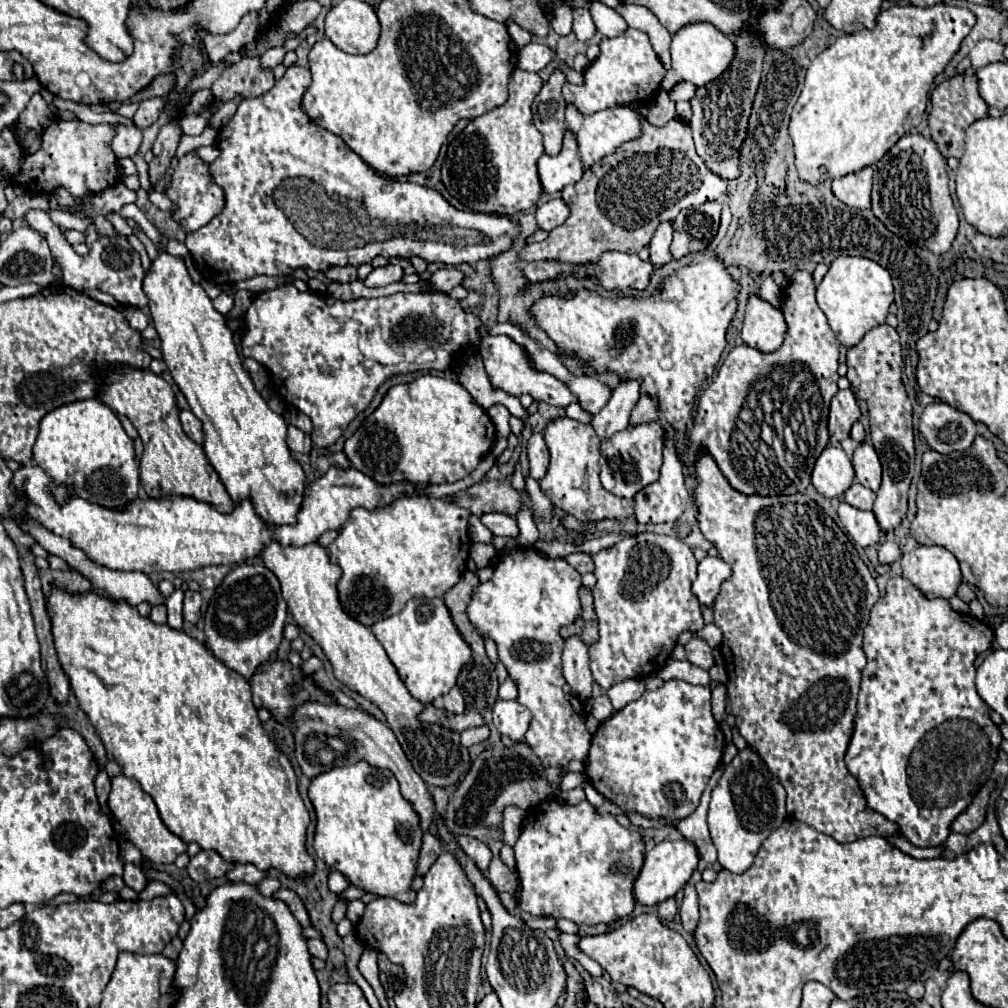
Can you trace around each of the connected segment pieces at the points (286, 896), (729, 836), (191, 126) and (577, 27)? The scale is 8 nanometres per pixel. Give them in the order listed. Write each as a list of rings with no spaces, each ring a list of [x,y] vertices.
[[[280,889],[278,893],[274,893],[274,897],[276,897],[276,899],[284,899],[284,901],[288,903],[290,911],[296,915],[296,919],[298,919],[298,923],[300,923],[302,927],[308,927],[308,925],[310,925],[308,911],[306,911],[302,899],[296,895],[296,891],[292,891],[292,889]]]
[[[744,747],[736,757],[724,767],[724,775],[712,789],[712,799],[708,807],[708,827],[710,837],[718,849],[718,861],[724,869],[732,873],[744,873],[756,857],[756,851],[764,839],[778,829],[786,813],[786,791],[774,777],[760,755],[752,747]]]
[[[202,109],[200,113],[185,115],[177,120],[177,123],[182,127],[182,131],[186,135],[200,135],[204,131],[204,127],[208,125],[208,119],[210,119],[210,111],[208,109]]]
[[[574,9],[574,27],[572,27],[572,31],[580,41],[592,39],[592,35],[596,33],[596,27],[594,27],[594,21],[592,21],[592,15],[590,15],[588,9]]]

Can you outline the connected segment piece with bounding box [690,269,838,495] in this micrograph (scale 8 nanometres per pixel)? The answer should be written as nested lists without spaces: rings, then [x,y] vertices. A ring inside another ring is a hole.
[[[798,269],[788,279],[790,283],[782,289],[780,301],[786,319],[784,343],[772,353],[762,353],[748,345],[734,347],[724,359],[718,377],[702,393],[690,429],[692,451],[698,445],[708,449],[730,485],[746,495],[804,493],[814,463],[828,445],[828,407],[838,391],[838,341],[816,303],[812,275]],[[770,405],[778,405],[778,411],[788,417],[788,427],[798,445],[796,467],[780,465],[774,449],[760,439],[756,411],[774,411]]]

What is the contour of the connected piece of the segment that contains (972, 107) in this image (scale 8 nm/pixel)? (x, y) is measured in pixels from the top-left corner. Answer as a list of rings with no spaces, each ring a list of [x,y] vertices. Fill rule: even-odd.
[[[966,71],[966,73],[958,73],[954,77],[942,81],[932,91],[930,101],[932,101],[932,111],[928,115],[928,127],[930,127],[932,139],[938,143],[940,153],[944,157],[960,159],[960,155],[964,155],[964,135],[966,135],[966,129],[974,121],[986,117],[986,113],[988,113],[988,105],[986,105],[986,101],[978,93],[976,73]]]

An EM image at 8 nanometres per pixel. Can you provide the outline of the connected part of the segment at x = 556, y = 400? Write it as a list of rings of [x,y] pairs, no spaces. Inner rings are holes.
[[[484,335],[480,355],[484,359],[486,373],[492,379],[494,387],[498,387],[498,389],[502,389],[514,397],[528,393],[534,397],[534,401],[544,401],[544,403],[550,403],[556,407],[566,407],[568,403],[576,403],[576,397],[570,393],[570,389],[562,381],[558,381],[554,375],[534,369],[524,347],[518,345],[516,341],[512,341],[510,337],[506,337],[506,335]]]

